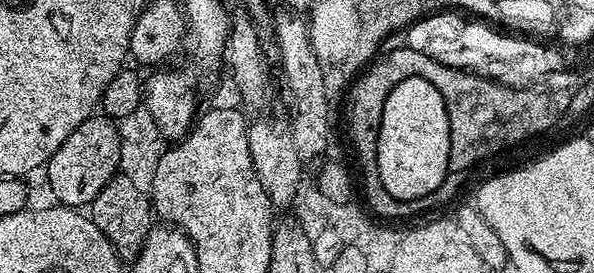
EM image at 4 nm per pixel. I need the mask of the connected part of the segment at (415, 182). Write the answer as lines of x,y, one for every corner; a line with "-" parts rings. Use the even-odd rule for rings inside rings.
406,77
386,97
378,137
378,171
382,183
396,199
426,197
438,189
450,168
452,133
442,93
422,77

